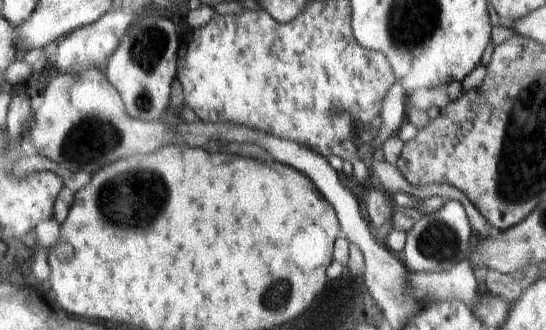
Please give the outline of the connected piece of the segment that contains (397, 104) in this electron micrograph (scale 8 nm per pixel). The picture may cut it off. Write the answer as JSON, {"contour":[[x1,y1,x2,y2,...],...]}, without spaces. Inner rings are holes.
{"contour":[[396,82,388,89,378,117,380,131,378,136,369,143,372,149,382,147,389,137,398,135,398,130,402,127,402,123,406,121,407,117,404,112,406,111,406,107,404,107,406,95,406,89,400,83]]}

